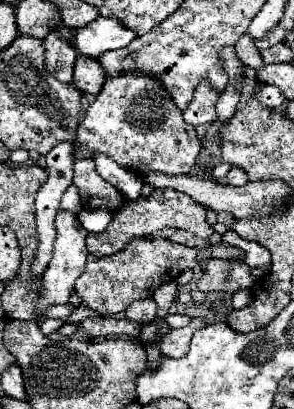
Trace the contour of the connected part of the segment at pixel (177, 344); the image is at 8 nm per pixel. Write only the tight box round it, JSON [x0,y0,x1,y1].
[160,318,206,358]

